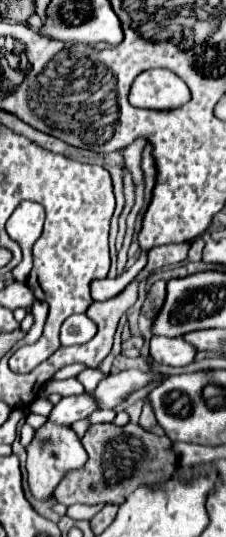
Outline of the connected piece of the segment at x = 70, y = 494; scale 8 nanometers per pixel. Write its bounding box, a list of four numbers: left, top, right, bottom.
[55,424,177,506]

